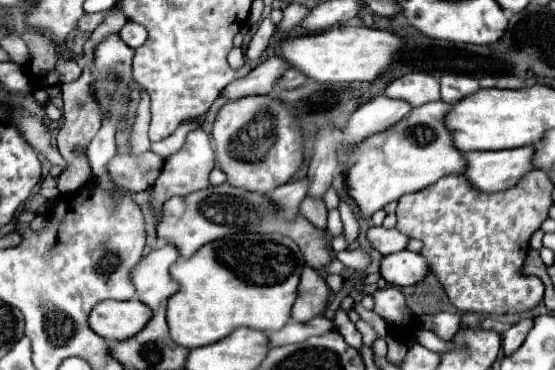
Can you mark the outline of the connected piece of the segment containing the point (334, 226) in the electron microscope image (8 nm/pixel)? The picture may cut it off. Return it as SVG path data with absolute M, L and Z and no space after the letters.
M331 210L331 212L329 212L327 228L329 228L329 234L331 234L333 238L337 238L337 236L343 234L343 222L341 222L341 218L339 218L339 210Z

